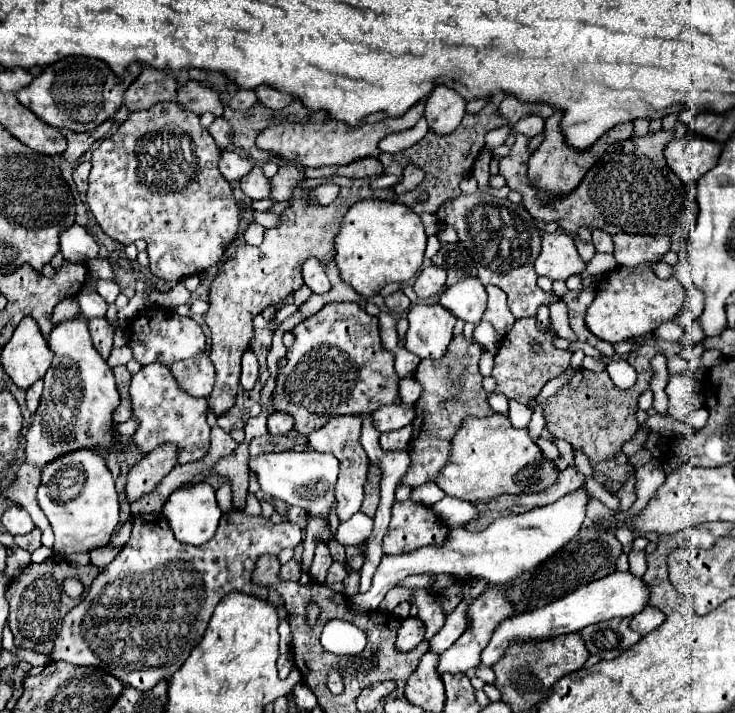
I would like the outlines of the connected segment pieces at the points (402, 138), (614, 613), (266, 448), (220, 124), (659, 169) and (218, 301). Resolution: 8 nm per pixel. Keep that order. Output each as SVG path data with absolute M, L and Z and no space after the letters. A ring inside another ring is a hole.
M421 117L421 119L417 121L417 125L411 127L409 131L401 131L401 133L387 135L387 137L379 143L379 151L385 151L385 153L403 151L403 149L415 145L419 139L423 139L425 133L427 133L427 121Z
M615 571L603 579L597 579L589 585L579 587L577 591L549 603L547 607L533 609L533 611L527 611L521 615L513 615L509 619L505 619L503 623L499 623L499 627L493 631L487 647L481 653L481 665L491 667L493 663L497 663L503 657L503 653L511 641L549 639L549 637L581 631L583 627L587 627L591 623L601 623L601 621L613 619L613 617L633 617L639 611L643 611L647 601L649 601L649 587L641 577L635 577L629 571L627 573Z
M265 433L265 435L261 435L261 437L253 437L251 439L251 445L249 445L249 451L251 451L251 455L253 457L257 457L257 455L263 455L263 453L269 453L269 451L287 451L287 449L291 449L295 443L305 443L307 439L303 439L303 437L297 437L297 439L291 439L291 437L285 437L285 435L281 435L281 437L273 437L271 433Z
M223 117L213 121L213 125L209 127L209 133L211 133L211 137L215 139L215 143L221 151L225 151L227 145L231 143L231 125Z
M657 131L653 135L637 137L633 141L615 143L605 151L595 167L583 177L581 185L567 197L559 197L553 205L541 205L537 191L527 183L527 143L525 135L515 135L515 145L507 157L499 159L499 173L507 179L511 191L523 195L523 205L529 215L543 223L555 221L559 229L575 235L577 229L601 229L609 235L631 233L631 235L667 235L671 237L671 249L683 259L687 253L687 237L695 227L697 203L693 203L685 183L669 171L663 149L673 139L673 131Z
M331 177L327 181L333 181L341 187L339 197L331 205L307 205L301 195L291 195L289 207L283 211L279 225L265 229L263 243L259 247L239 243L235 255L219 267L209 287L209 311L205 313L205 323L211 329L213 341L209 357L217 371L217 383L209 397L209 405L215 415L225 413L235 403L239 391L241 357L251 347L253 339L253 317L271 305L283 303L289 293L295 293L303 285L301 267L309 257L315 257L319 263L327 265L333 259L333 237L337 235L339 223L347 209L359 199L379 195L371 189L365 189L365 179Z

